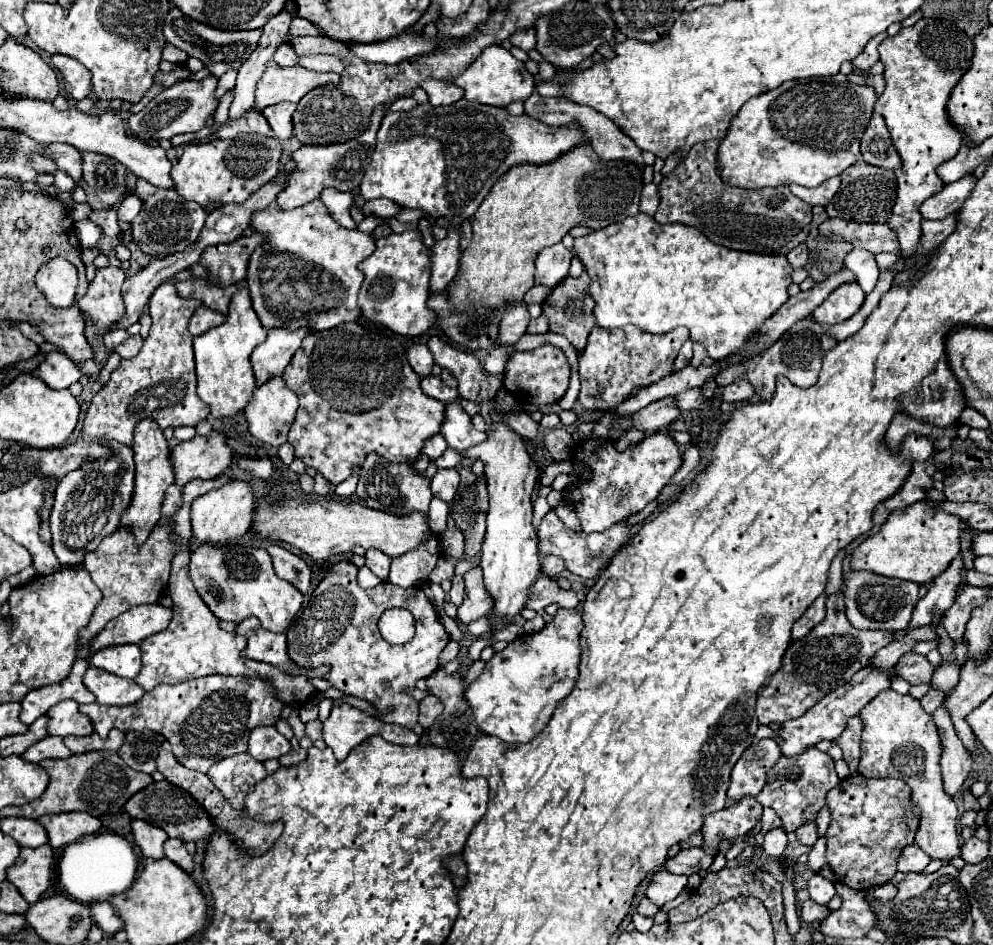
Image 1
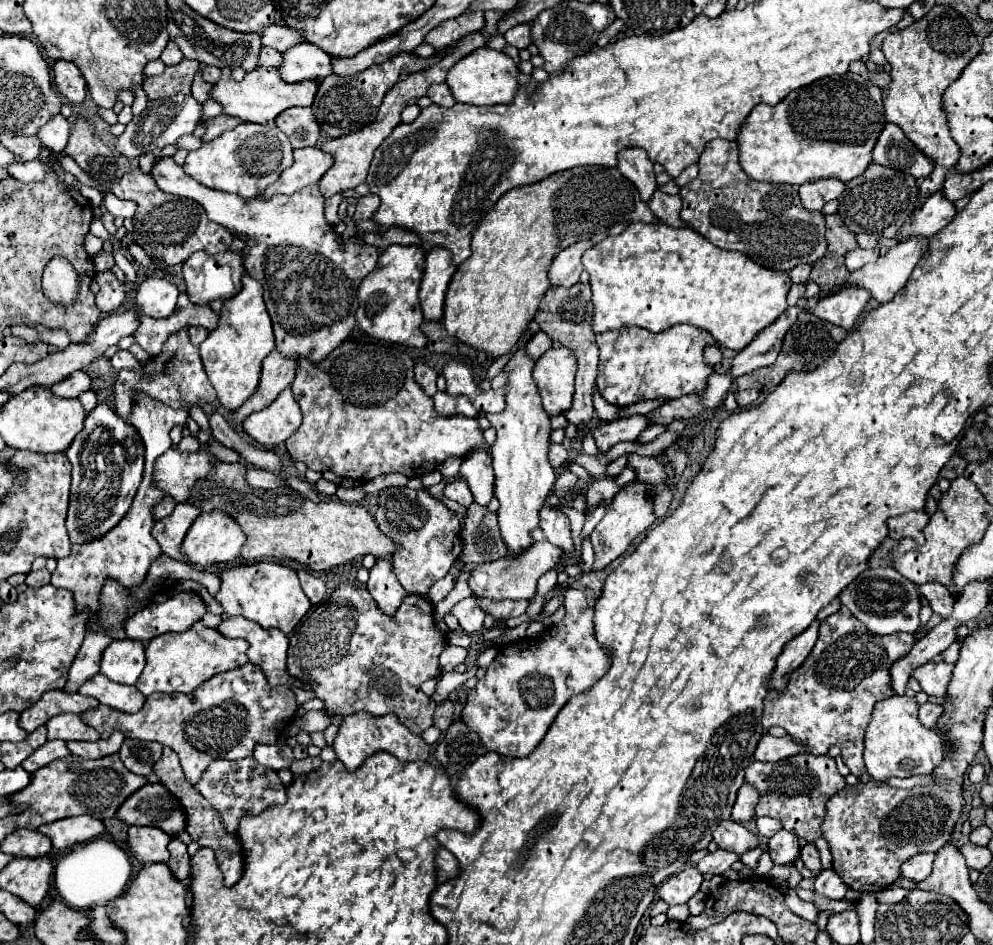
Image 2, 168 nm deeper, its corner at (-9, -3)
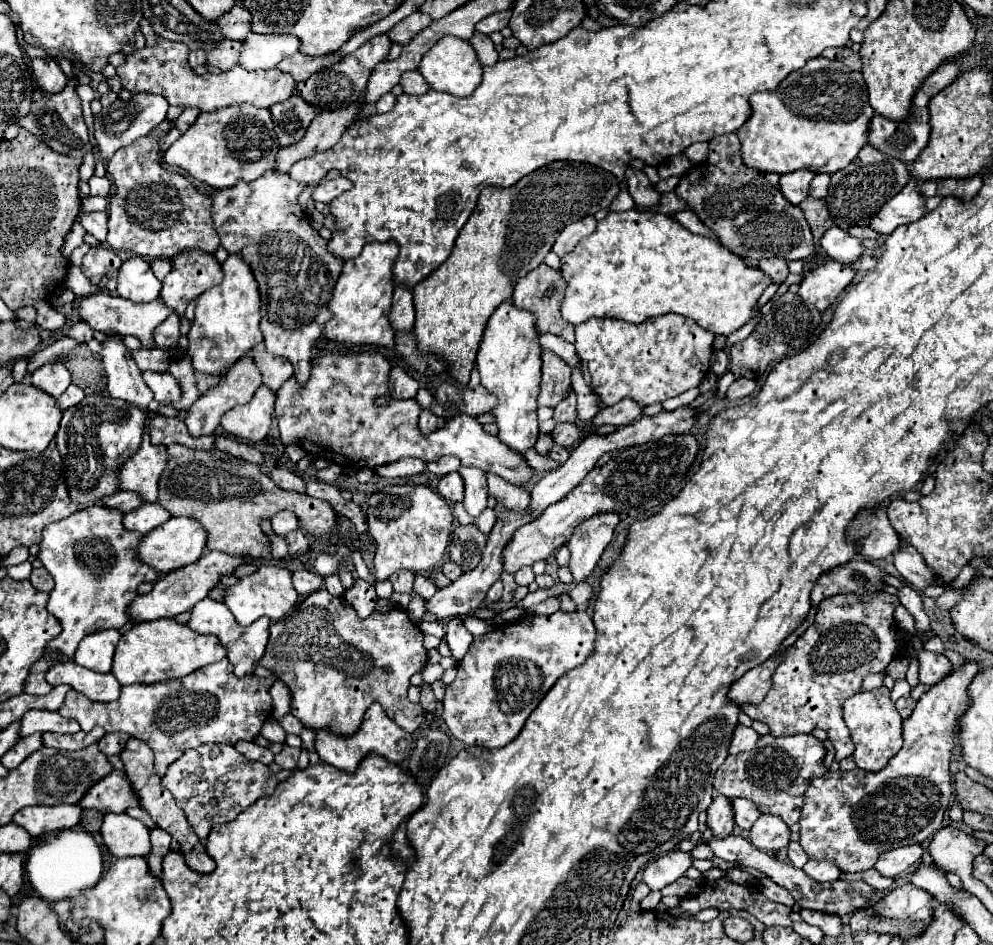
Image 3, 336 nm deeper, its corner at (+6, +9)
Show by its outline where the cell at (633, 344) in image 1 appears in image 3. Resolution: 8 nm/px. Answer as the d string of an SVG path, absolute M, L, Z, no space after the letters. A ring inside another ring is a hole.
M661 315L639 325L621 319L591 317L575 327L577 353L587 385L601 397L603 407L631 397L639 405L661 403L697 387L709 371L713 333L681 315Z

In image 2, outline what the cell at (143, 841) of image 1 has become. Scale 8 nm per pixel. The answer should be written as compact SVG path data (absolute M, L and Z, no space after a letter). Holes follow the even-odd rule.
M130 827L128 847L140 863L166 863L170 853L166 849L172 837L156 827Z

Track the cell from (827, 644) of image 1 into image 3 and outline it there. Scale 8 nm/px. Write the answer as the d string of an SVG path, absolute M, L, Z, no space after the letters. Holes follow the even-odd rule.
M853 593L827 597L815 615L815 623L795 641L795 645L787 649L785 661L773 673L773 685L765 695L765 699L757 705L745 703L743 713L747 713L751 719L757 719L769 725L771 735L775 737L811 733L815 727L819 727L827 731L829 741L837 751L835 761L843 761L845 757L851 757L853 743L851 743L849 729L843 721L843 703L861 691L863 679L869 673L885 671L891 659L897 655L897 625L893 619L893 611L897 605L899 605L899 599L889 593L867 595L861 599Z

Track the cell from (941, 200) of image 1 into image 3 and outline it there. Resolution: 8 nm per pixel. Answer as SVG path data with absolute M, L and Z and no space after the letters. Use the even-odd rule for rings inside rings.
M915 177L909 179L905 189L893 197L893 201L887 201L881 211L873 217L871 229L875 229L879 235L891 235L899 225L913 223L925 215L925 197L919 193L919 183Z

